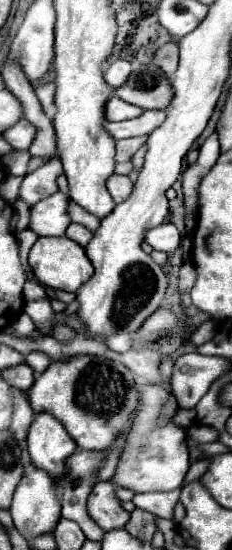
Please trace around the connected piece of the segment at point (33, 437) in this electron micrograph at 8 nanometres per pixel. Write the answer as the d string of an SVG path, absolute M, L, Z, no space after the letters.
M35 414L27 434L27 446L31 464L47 472L55 484L69 474L67 458L75 454L77 444L51 414Z

